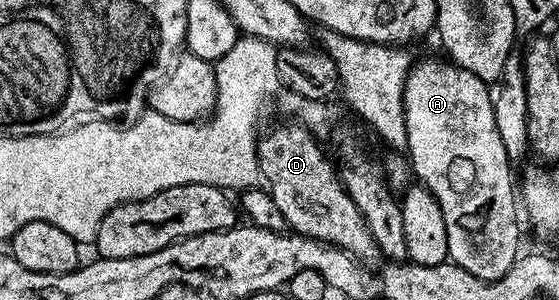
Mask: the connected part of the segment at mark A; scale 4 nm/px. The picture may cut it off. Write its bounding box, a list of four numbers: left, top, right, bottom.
[403,61,520,281]

